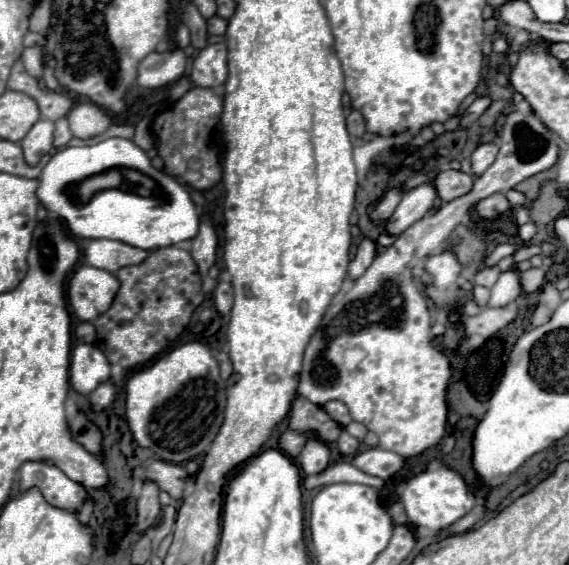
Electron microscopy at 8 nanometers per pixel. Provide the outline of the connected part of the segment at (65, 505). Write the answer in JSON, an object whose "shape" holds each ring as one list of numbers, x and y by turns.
{"shape":[[27,462,19,468,19,486,21,490,27,488,39,488,45,500,51,506,77,512,83,504,83,498,79,492,83,490,77,482,69,480,57,466,47,462]]}

